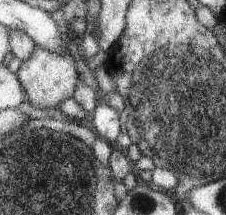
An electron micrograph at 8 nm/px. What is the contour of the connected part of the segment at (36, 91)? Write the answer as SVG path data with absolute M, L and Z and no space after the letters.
M36 45L33 56L22 61L16 73L25 87L30 104L41 109L58 108L64 100L73 99L79 84L75 60L69 51L58 53L41 45Z

